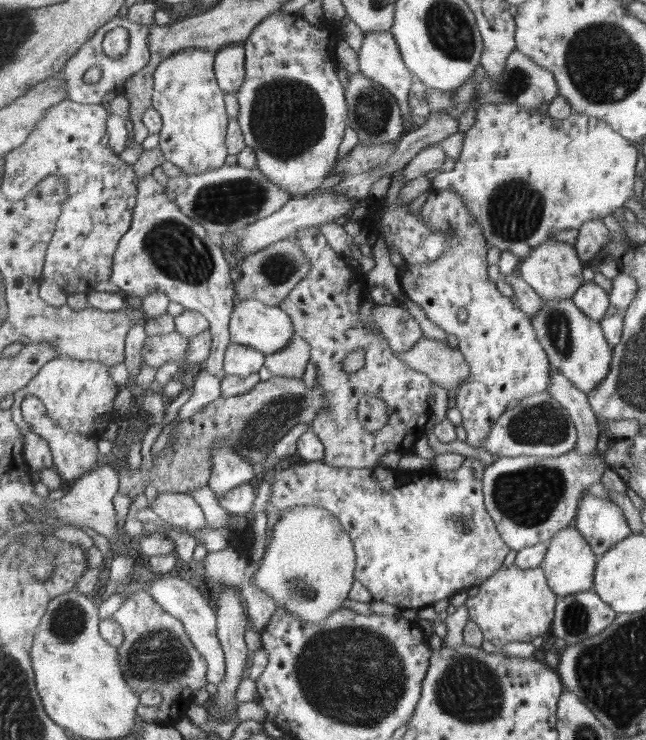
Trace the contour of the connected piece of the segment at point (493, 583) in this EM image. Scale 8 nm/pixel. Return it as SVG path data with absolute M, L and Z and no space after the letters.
M512 564L501 567L490 579L478 587L478 593L467 598L465 604L470 620L477 623L484 638L495 647L508 642L533 642L552 630L556 617L558 594L549 586L543 566L523 570Z

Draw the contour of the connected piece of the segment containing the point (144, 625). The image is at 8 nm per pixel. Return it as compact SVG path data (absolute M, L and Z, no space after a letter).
M147 590L130 592L112 617L123 627L125 633L124 643L118 651L121 656L123 674L126 676L128 684L139 697L146 690L155 690L163 696L163 702L159 707L147 707L141 704L137 708L137 716L144 722L178 724L181 718L188 715L195 692L209 684L209 668L205 666L205 657L199 652L199 649L188 635L184 622L167 612Z

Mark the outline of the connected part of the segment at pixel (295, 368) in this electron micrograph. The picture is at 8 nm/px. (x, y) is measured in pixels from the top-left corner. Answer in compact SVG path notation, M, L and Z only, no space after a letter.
M295 334L281 352L266 356L264 366L272 375L301 379L311 363L311 350L311 343L305 337Z

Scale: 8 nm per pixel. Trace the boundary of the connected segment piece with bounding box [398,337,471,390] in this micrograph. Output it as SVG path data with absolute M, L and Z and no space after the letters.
M423 337L413 348L410 348L407 352L401 352L398 356L403 363L414 370L427 374L431 377L433 383L446 390L460 388L471 376L471 367L467 363L466 356L461 353L459 348L450 348L447 346L447 343L442 341Z

